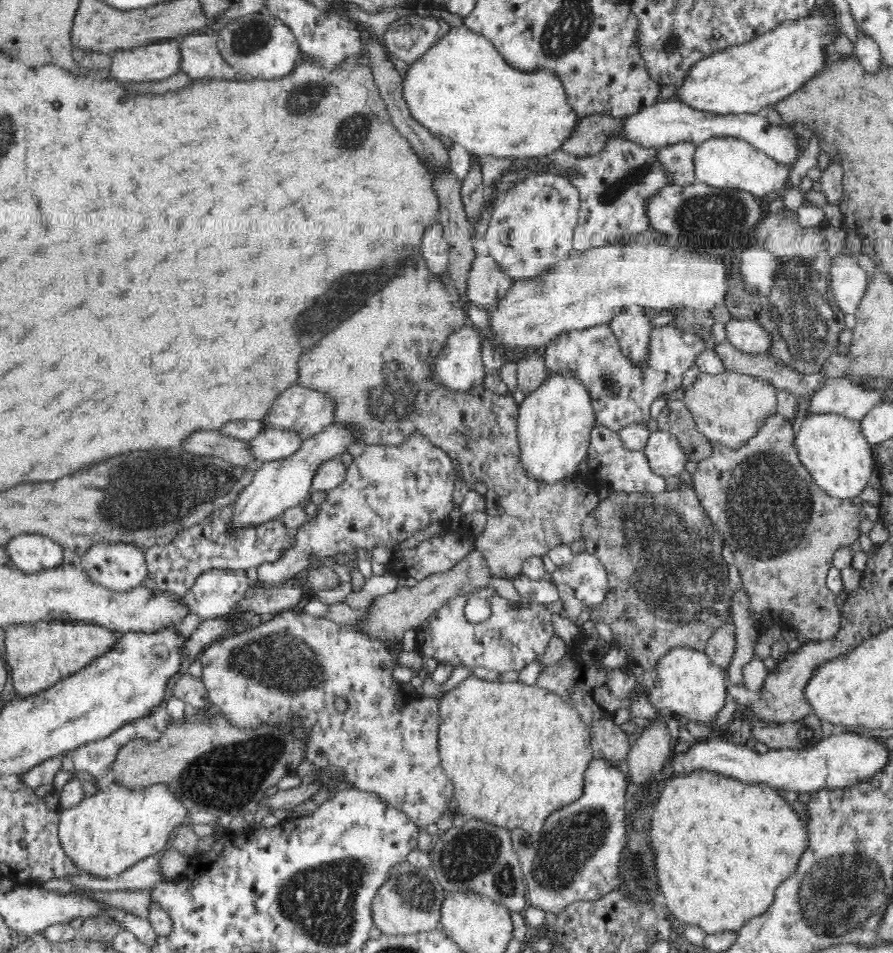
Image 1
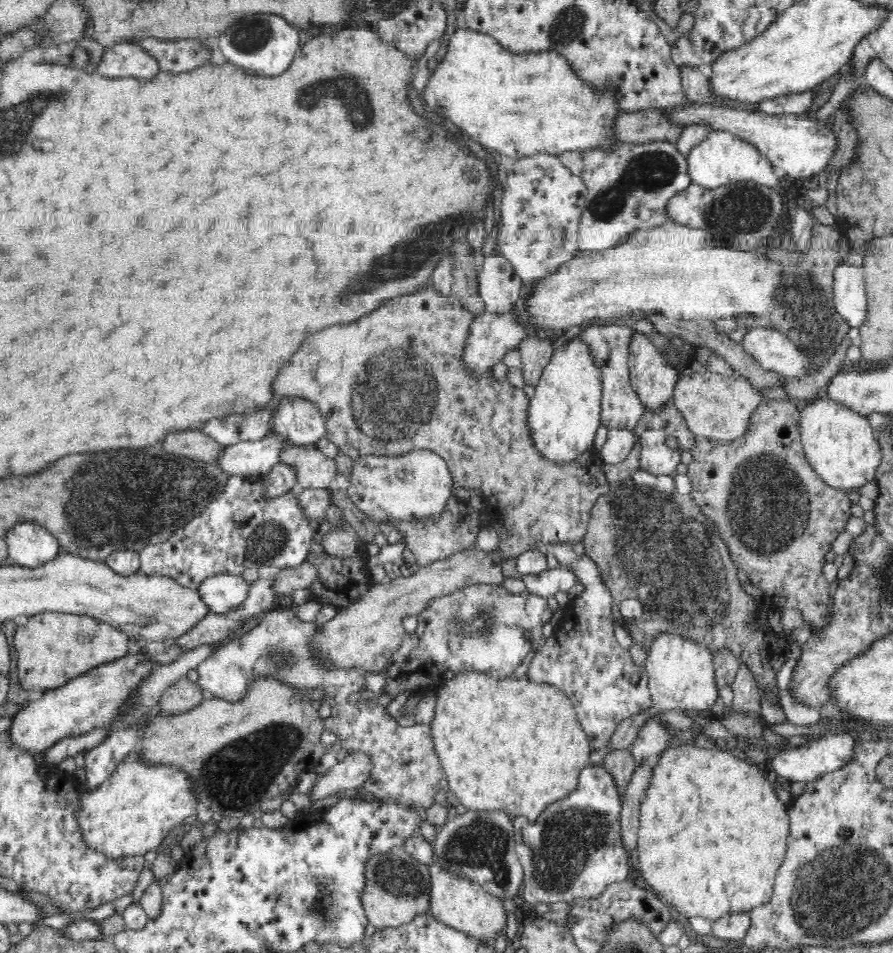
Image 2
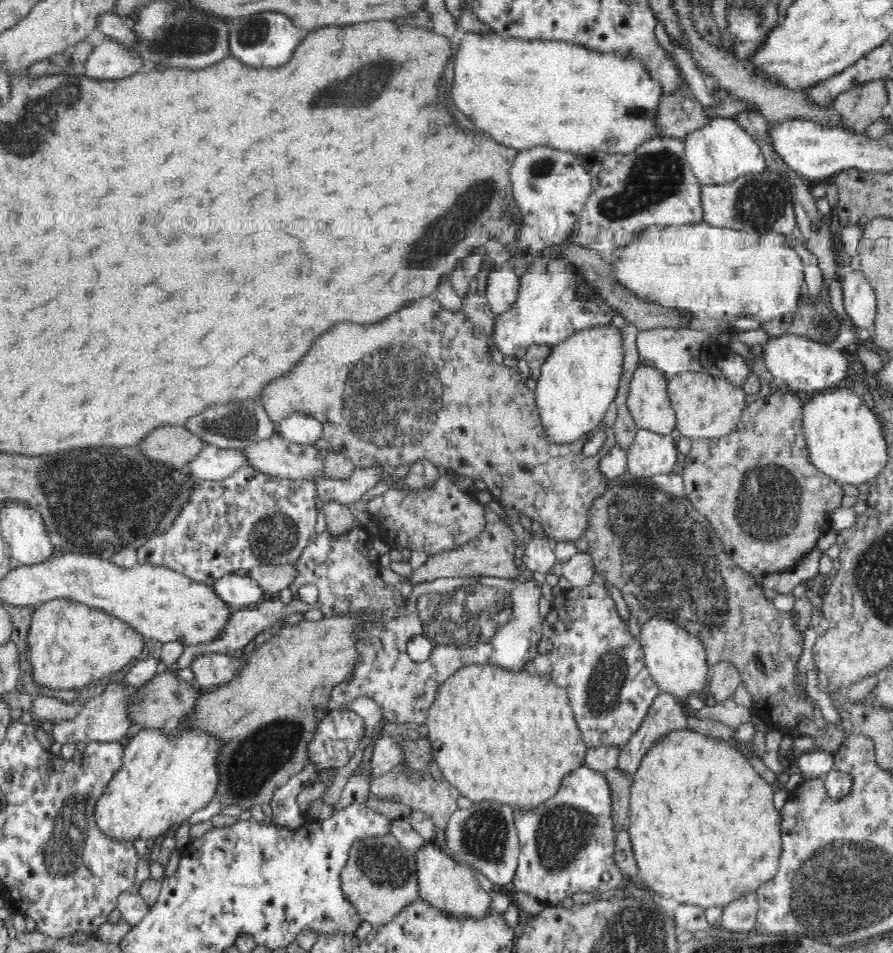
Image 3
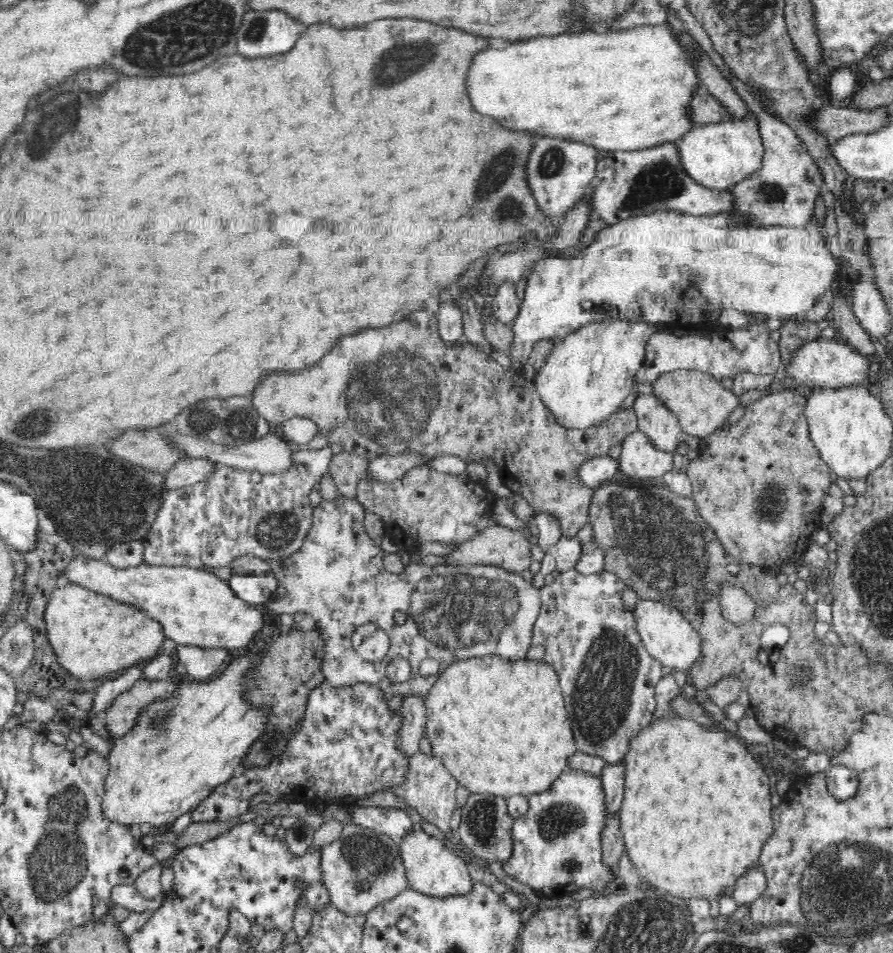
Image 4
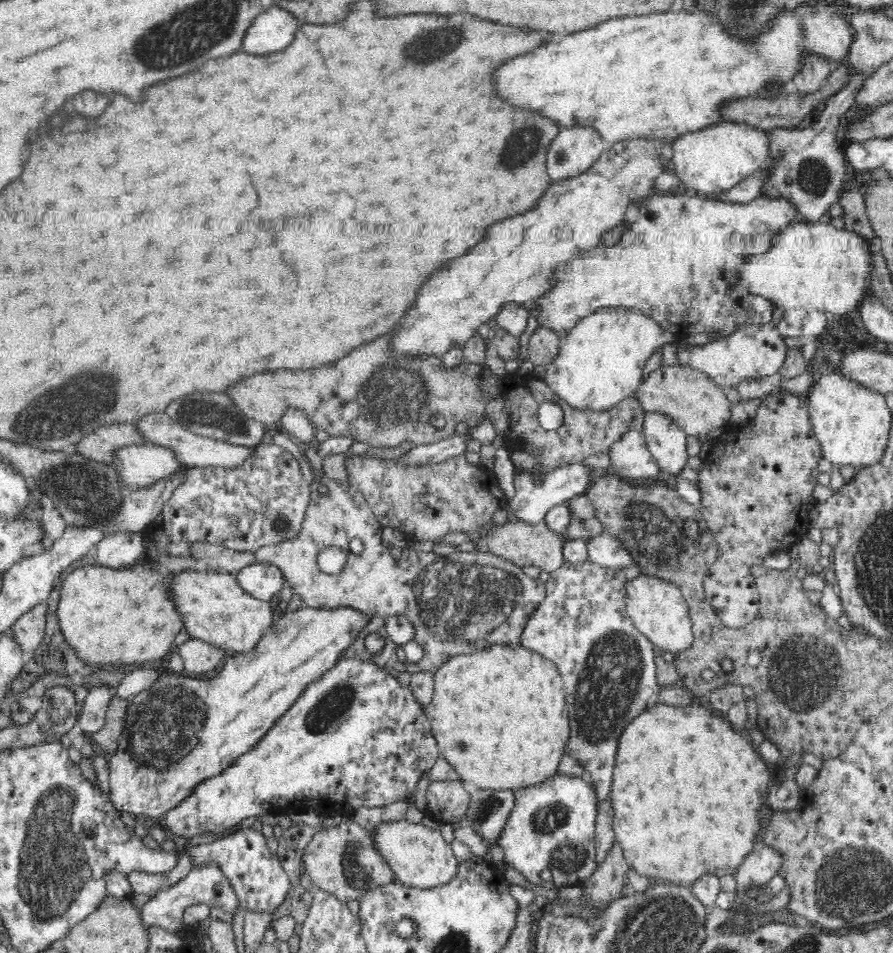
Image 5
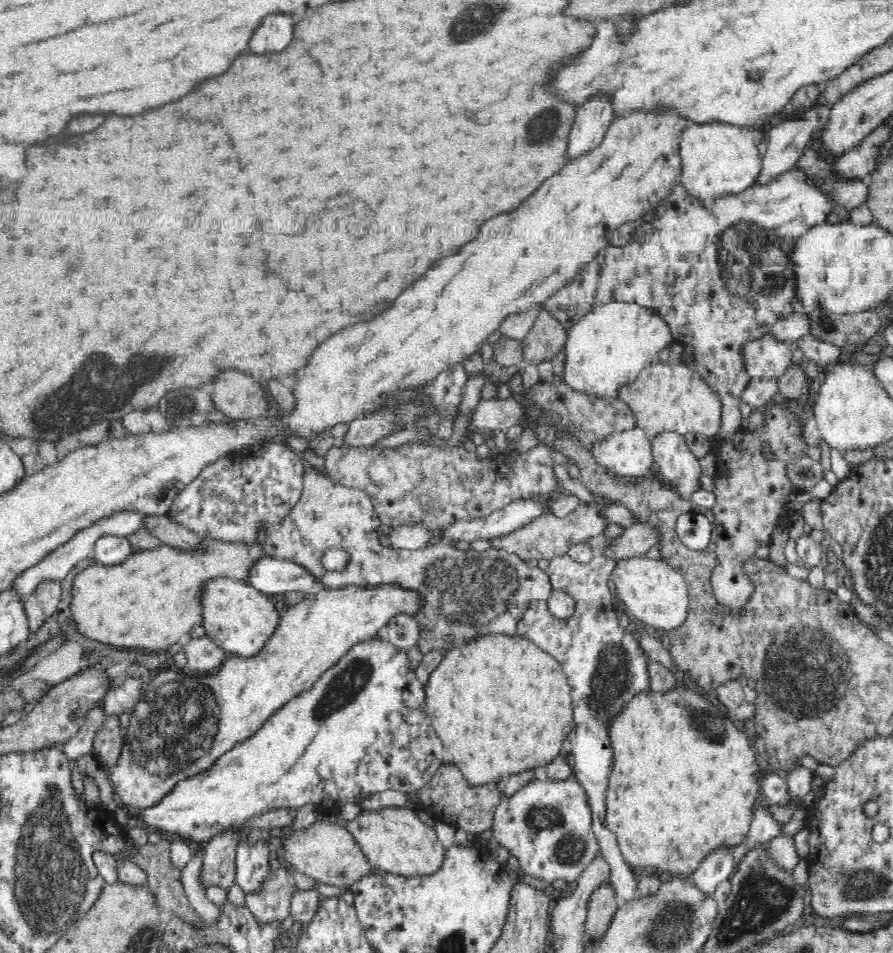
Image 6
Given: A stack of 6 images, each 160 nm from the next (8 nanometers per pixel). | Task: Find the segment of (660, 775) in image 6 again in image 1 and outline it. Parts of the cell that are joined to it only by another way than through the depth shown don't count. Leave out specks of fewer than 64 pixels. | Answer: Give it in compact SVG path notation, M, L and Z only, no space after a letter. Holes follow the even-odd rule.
M694 769L687 773L676 773L670 778L666 778L662 790L657 792L655 802L651 807L652 814L650 814L650 824L646 837L649 838L648 842L653 850L654 870L657 877L660 902L667 905L670 912L682 925L698 925L704 929L705 934L721 933L725 930L739 930L747 920L766 912L766 909L774 900L774 891L778 883L792 874L795 864L807 843L804 822L800 820L792 806L784 800L784 793L773 789L766 782L754 781L750 783L710 769Z

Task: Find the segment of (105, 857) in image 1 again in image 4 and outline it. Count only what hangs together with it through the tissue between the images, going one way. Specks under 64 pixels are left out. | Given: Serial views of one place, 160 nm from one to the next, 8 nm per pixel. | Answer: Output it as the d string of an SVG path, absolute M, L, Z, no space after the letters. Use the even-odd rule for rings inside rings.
M265 648L256 654L234 658L216 679L193 682L177 679L174 690L168 696L144 708L135 719L135 725L125 735L111 741L113 746L107 756L109 769L101 806L109 820L127 827L146 823L156 831L164 830L183 814L194 810L215 786L232 778L241 769L274 714L271 706L254 706L249 698L254 674L264 658Z

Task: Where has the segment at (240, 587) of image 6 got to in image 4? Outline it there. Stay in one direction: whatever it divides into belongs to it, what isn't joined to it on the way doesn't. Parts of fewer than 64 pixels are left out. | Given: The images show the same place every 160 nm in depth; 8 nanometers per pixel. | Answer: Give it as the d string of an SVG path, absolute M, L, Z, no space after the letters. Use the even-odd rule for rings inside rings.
M78 556L68 564L68 570L64 573L70 581L146 609L150 617L164 625L166 638L178 645L242 650L256 638L258 632L264 630L266 624L263 606L238 598L228 581L218 578L208 568L152 566L145 563L134 568L118 569L104 558L98 560Z

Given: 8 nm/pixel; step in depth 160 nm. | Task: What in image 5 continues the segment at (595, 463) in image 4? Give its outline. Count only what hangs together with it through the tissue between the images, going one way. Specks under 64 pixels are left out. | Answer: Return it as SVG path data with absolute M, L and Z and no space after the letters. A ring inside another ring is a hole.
M582 463L562 465L552 469L543 478L541 484L534 483L534 478L522 468L514 466L514 484L516 494L510 498L504 506L506 508L507 518L513 518L514 521L522 521L533 525L544 521L546 512L553 506L566 504L567 501L576 495L582 495L588 485L592 482L594 471L592 467L582 465Z

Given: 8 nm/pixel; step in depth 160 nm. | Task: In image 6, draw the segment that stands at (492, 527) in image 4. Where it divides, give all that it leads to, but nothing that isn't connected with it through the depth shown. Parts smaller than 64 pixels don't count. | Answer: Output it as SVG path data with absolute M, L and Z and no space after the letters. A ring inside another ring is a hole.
M593 499L576 507L568 516L559 517L549 510L540 516L533 518L522 528L491 541L493 548L509 551L524 561L532 558L535 560L547 560L568 554L570 548L578 543L586 545L592 538L600 536L608 528L608 520L602 516L602 504L608 504L607 500Z

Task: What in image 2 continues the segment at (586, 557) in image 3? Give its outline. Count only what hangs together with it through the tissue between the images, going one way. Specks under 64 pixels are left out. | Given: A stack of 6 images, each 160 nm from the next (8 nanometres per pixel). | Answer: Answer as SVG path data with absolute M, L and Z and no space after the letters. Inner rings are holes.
M550 568L536 574L522 575L527 591L542 597L554 596L557 591L568 592L578 584L578 575L572 568Z

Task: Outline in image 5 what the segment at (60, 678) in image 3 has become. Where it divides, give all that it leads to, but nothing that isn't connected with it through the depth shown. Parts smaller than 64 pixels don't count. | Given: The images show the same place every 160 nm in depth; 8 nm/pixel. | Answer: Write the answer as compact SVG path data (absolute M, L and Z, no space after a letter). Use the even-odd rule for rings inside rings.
M149 553L123 569L94 562L74 569L60 586L57 612L66 642L90 666L102 664L128 669L166 657L184 628L172 589L176 576L174 572L160 568L158 557Z

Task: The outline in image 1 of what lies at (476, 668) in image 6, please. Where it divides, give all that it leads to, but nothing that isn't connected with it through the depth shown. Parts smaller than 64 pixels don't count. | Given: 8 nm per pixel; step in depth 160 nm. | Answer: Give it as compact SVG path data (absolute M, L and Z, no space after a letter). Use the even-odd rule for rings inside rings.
M468 676L466 680L462 680L456 688L448 690L438 699L438 737L439 758L453 782L452 799L456 801L457 812L467 818L478 818L500 827L524 826L526 828L526 826L530 826L530 830L526 830L530 833L537 833L544 825L544 818L548 818L556 808L562 808L565 804L570 804L582 796L585 770L590 761L594 759L592 735L572 705L565 702L558 694L542 689L540 686L528 686L528 684L521 684L517 681L495 683L478 679L475 676Z

